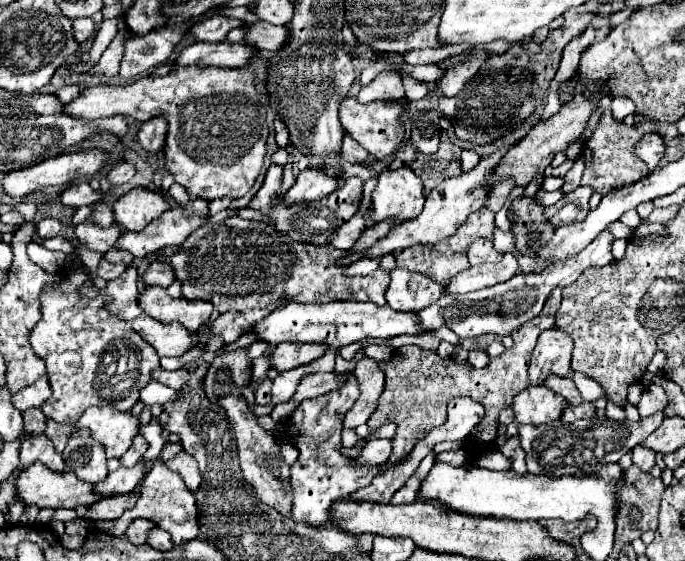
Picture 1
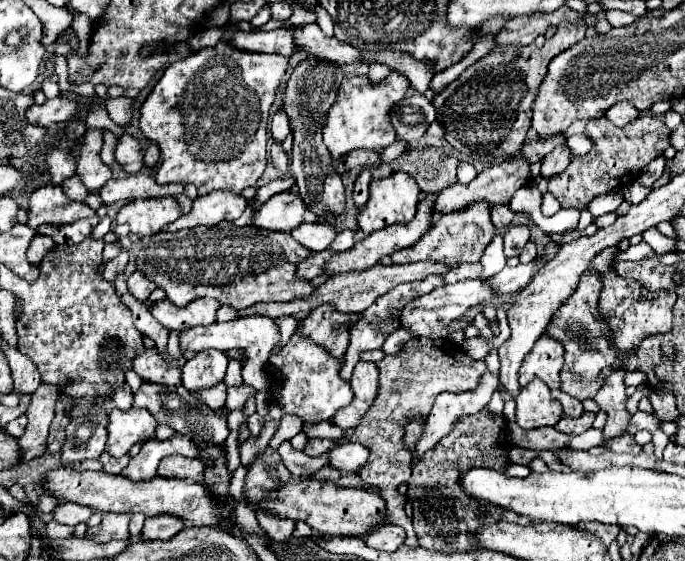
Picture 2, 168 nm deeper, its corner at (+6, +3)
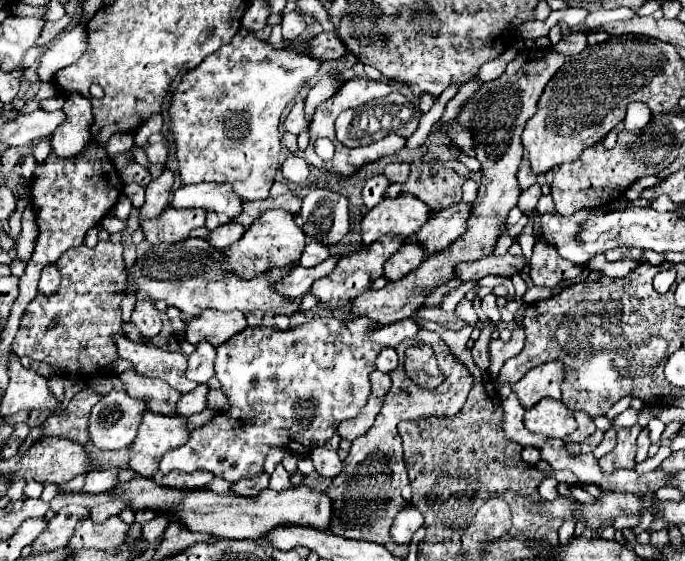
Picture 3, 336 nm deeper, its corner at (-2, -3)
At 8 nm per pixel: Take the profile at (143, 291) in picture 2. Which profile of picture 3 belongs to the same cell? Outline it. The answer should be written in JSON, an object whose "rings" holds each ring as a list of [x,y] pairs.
{"rings":[[[142,299],[136,303],[132,311],[132,323],[148,341],[160,333],[162,319],[160,319],[158,309],[154,307],[154,299]]]}

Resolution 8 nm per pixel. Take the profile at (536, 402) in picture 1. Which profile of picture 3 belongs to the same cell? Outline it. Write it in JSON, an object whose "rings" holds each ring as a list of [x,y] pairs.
{"rings":[[[540,399],[534,407],[530,407],[524,415],[524,425],[532,433],[540,433],[546,437],[564,439],[576,429],[576,421],[572,411],[556,399]]]}

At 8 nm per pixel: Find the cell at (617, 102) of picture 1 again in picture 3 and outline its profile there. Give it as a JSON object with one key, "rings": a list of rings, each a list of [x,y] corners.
{"rings":[[[630,103],[622,127],[626,131],[640,131],[650,123],[650,109],[644,103]]]}

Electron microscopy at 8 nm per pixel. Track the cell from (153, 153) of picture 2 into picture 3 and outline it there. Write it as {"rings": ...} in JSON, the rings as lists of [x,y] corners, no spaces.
{"rings":[[[164,169],[160,177],[146,187],[146,201],[140,209],[140,219],[158,217],[158,213],[166,209],[166,203],[170,203],[172,185],[174,185],[174,173],[170,169]]]}

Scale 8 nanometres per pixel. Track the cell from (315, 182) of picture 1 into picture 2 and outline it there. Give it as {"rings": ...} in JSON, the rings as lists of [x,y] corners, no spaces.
{"rings":[[[286,191],[270,197],[266,203],[256,207],[252,215],[252,225],[266,231],[286,231],[290,233],[302,223],[306,207],[294,191]]]}

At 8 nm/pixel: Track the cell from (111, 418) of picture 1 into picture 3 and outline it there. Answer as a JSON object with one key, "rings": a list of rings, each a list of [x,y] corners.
{"rings":[[[146,411],[130,445],[130,467],[142,477],[152,477],[158,471],[162,455],[180,447],[188,435],[182,417],[162,417]]]}

